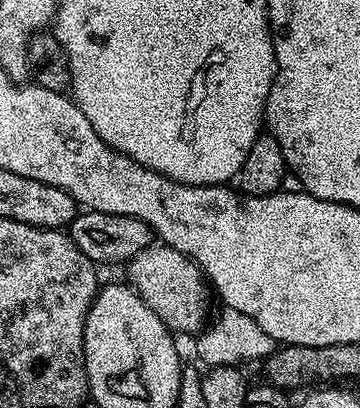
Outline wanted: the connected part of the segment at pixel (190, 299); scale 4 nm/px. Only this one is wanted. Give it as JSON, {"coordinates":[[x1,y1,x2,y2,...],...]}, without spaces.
{"coordinates":[[157,243,153,247,143,248,137,256,127,261,127,268,127,283,140,295,142,302,146,302,146,306,150,306,150,310,154,310,154,314,158,314,158,318,162,318,164,325,173,333,192,332,191,334,196,334,209,323,208,292,210,296,210,288,206,283,206,277,201,272,200,267,186,254,169,248,166,244]]}

